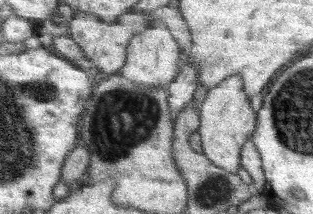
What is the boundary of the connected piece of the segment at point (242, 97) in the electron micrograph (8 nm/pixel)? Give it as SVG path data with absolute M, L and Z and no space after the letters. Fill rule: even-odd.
M241 74L229 76L211 88L199 109L198 133L202 140L202 154L214 165L231 173L239 170L239 153L256 131L258 112L253 110L250 98L244 91Z

